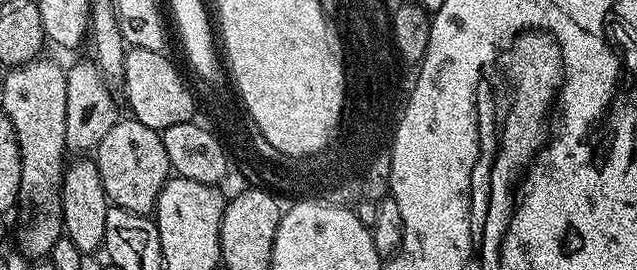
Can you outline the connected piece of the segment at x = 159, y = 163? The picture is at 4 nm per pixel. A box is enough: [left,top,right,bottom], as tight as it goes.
[93,117,172,216]

